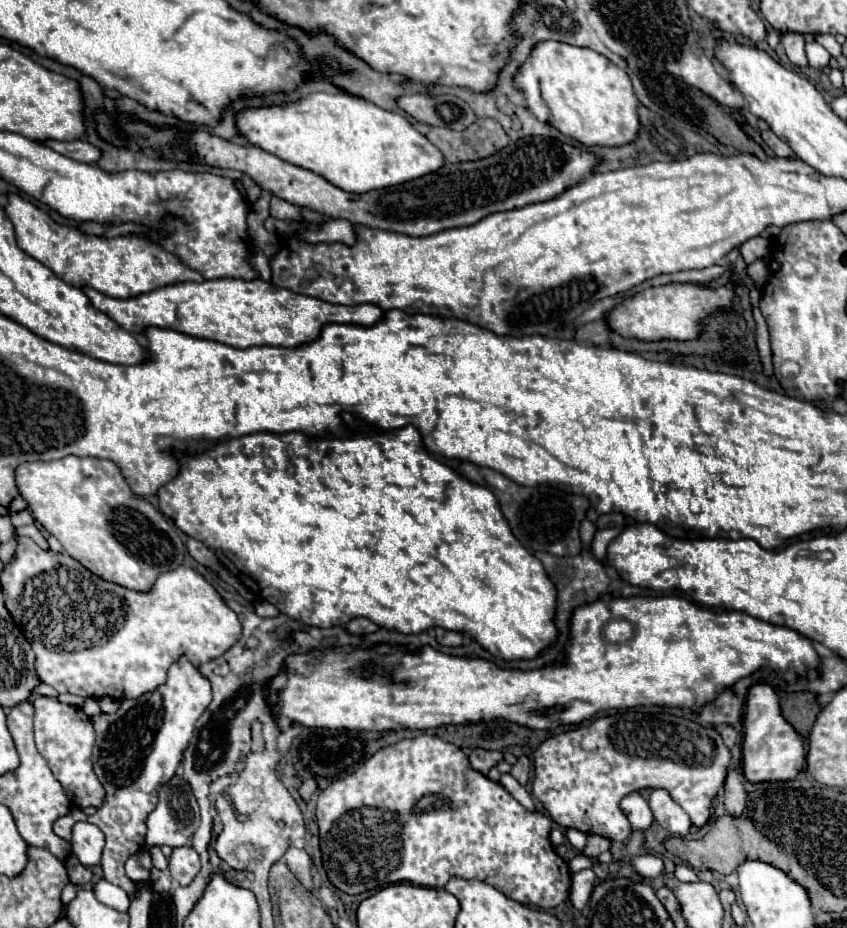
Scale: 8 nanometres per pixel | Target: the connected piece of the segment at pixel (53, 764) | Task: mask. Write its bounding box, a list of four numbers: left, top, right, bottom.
[34,697,104,809]

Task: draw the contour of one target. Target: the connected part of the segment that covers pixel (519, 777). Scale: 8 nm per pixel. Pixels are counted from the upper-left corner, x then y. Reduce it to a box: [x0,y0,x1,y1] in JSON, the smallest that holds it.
[510,757,530,785]

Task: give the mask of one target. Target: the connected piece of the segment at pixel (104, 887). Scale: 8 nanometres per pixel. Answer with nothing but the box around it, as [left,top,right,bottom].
[92,879,130,911]

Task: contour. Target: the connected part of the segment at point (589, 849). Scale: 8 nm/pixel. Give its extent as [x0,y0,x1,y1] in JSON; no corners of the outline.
[584,835,610,857]

